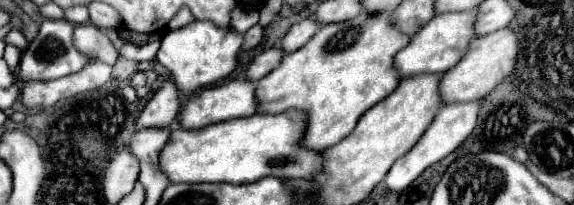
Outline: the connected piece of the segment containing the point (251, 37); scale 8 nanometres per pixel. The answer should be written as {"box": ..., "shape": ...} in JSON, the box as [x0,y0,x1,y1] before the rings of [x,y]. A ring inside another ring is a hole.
{"box":[244,25,262,49],"shape":[[[254,25],[252,29],[248,29],[246,33],[244,33],[244,49],[252,49],[252,47],[256,47],[258,43],[260,43],[260,39],[262,39],[262,25]]]}

